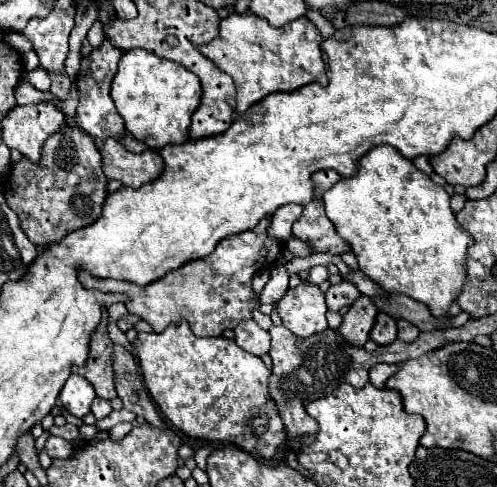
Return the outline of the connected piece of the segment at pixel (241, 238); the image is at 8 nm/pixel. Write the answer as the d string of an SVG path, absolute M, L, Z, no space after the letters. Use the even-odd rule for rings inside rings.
M271 217L261 219L255 229L223 239L211 253L215 255L215 259L189 261L185 267L169 271L163 279L157 279L147 287L139 287L129 281L95 279L85 271L79 273L79 279L87 289L125 293L129 297L127 311L147 321L155 333L161 333L167 325L177 323L177 319L183 319L189 323L191 331L197 337L219 337L225 329L235 329L241 321L251 319L255 299L251 279L257 271L273 263L281 253L281 243L267 235L269 225Z

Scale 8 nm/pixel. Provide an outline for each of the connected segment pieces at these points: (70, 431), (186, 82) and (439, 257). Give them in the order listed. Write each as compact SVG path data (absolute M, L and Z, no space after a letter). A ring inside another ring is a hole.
M53 425L51 429L49 429L49 433L51 435L59 435L59 437L63 437L63 439L67 439L67 441L75 441L75 439L79 439L79 429L77 427L73 427L73 425L63 425L63 427L57 427L57 425Z
M131 49L119 59L119 71L111 83L111 99L125 121L125 129L149 149L161 149L189 139L191 115L201 99L201 83L183 65L161 59L145 49Z
M377 145L359 161L359 171L355 177L341 179L325 195L325 213L335 225L337 233L351 245L357 257L359 269L373 279L381 289L389 293L403 293L431 311L433 317L445 317L451 303L457 301L465 285L465 263L467 249L473 243L471 235L459 227L451 207L449 195L443 187L435 185L423 171L419 171L413 161L407 161L395 147Z

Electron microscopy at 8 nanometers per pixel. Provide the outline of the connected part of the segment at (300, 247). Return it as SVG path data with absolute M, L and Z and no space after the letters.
M291 237L291 239L285 243L285 249L287 249L291 255L295 255L295 257L307 257L307 255L311 255L311 247L309 247L307 243L303 243L301 239L297 239L297 237Z

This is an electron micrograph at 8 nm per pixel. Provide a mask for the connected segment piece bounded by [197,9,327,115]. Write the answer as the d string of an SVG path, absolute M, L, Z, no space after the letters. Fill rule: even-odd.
M247 9L245 13L229 13L221 21L219 35L197 49L233 77L237 87L237 113L243 115L253 103L271 93L295 91L313 81L325 85L327 77L321 43L323 37L319 29L307 17L299 17L283 27L271 27L263 17Z

